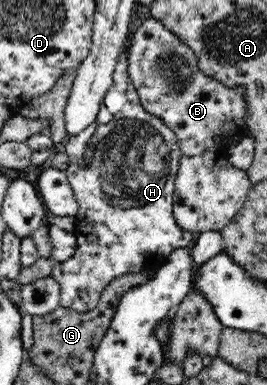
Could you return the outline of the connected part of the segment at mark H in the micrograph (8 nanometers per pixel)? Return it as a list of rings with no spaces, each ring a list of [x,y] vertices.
[[[130,32],[128,35],[128,45],[126,46],[125,51],[119,55],[120,59],[118,59],[116,70],[114,71],[114,74],[113,74],[113,83],[108,88],[108,91],[106,92],[106,95],[104,96],[104,99],[100,107],[100,111],[98,113],[98,117],[96,121],[94,121],[94,123],[90,125],[90,127],[84,129],[82,133],[80,133],[79,135],[70,137],[70,141],[68,141],[68,143],[66,143],[66,145],[62,148],[66,151],[66,155],[68,155],[68,159],[69,159],[68,165],[65,169],[65,173],[67,174],[67,179],[70,182],[72,189],[74,190],[74,196],[76,196],[76,200],[78,200],[78,205],[79,205],[79,209],[75,215],[75,227],[71,231],[76,236],[77,246],[76,246],[76,249],[74,250],[74,253],[72,254],[72,257],[70,257],[69,260],[55,262],[53,271],[52,271],[53,272],[52,277],[58,284],[60,284],[60,291],[61,291],[60,305],[64,306],[65,308],[72,308],[79,312],[87,312],[87,311],[90,311],[91,309],[94,309],[94,307],[96,307],[96,304],[98,303],[101,291],[104,289],[104,286],[110,283],[110,281],[112,281],[114,277],[122,277],[124,273],[142,273],[141,271],[147,271],[147,272],[153,273],[161,265],[164,265],[164,263],[166,263],[167,257],[170,255],[170,252],[173,252],[175,249],[178,249],[178,248],[188,247],[188,245],[192,243],[192,239],[194,239],[194,235],[192,235],[192,232],[184,231],[180,226],[178,226],[173,216],[173,187],[175,183],[175,176],[177,175],[177,171],[179,168],[179,161],[181,159],[181,150],[180,150],[179,140],[176,138],[176,135],[174,134],[173,129],[170,129],[159,117],[156,117],[154,114],[148,113],[144,109],[144,106],[141,104],[141,99],[139,98],[139,95],[137,94],[136,88],[134,87],[134,84],[131,82],[129,74],[128,74],[127,48],[130,47],[130,38],[132,37],[132,35],[134,35],[134,33]]]

